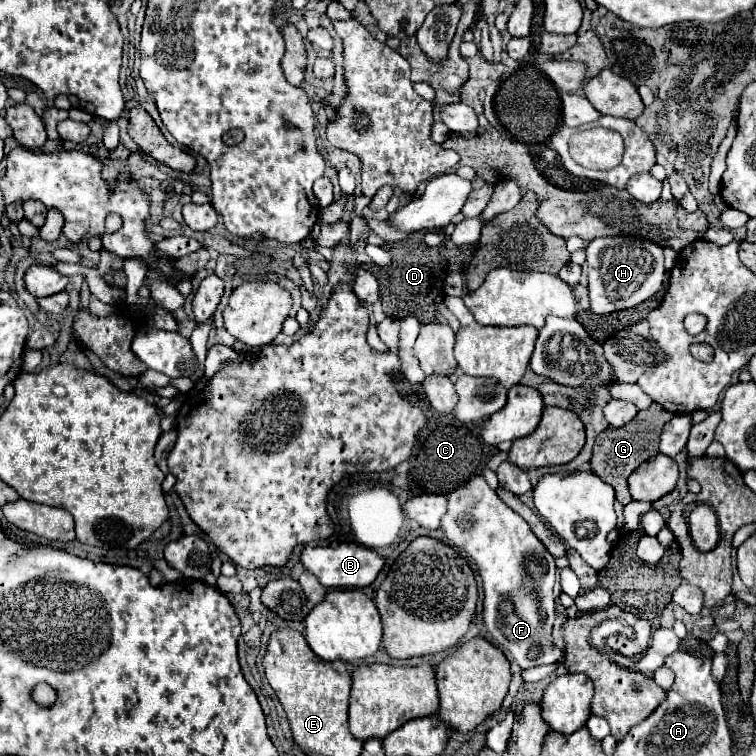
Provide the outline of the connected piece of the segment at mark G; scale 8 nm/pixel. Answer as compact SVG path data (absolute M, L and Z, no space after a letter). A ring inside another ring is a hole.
M653 403L649 409L639 411L633 421L629 421L625 427L619 429L605 429L597 435L593 457L591 457L591 469L595 475L599 475L603 481L607 481L615 489L615 497L621 505L631 503L627 477L647 459L655 457L659 453L659 435L663 425L673 417L667 409L663 409L659 403Z

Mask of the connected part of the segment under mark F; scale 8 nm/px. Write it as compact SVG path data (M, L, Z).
M473 477L463 487L447 495L447 513L441 527L463 557L467 557L483 579L483 621L487 631L511 653L521 669L559 663L563 649L553 641L551 629L555 621L555 559L531 531L529 523L505 505L483 477Z

